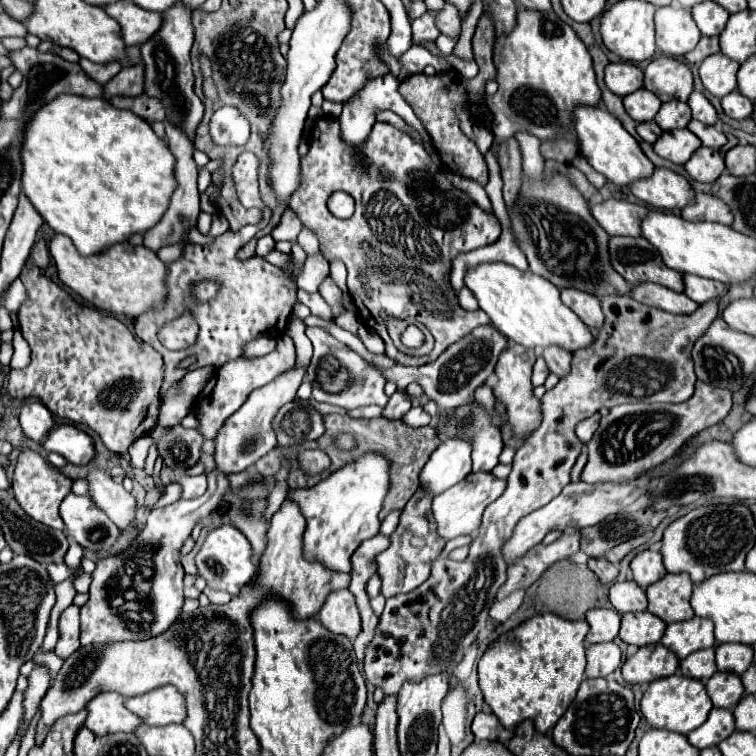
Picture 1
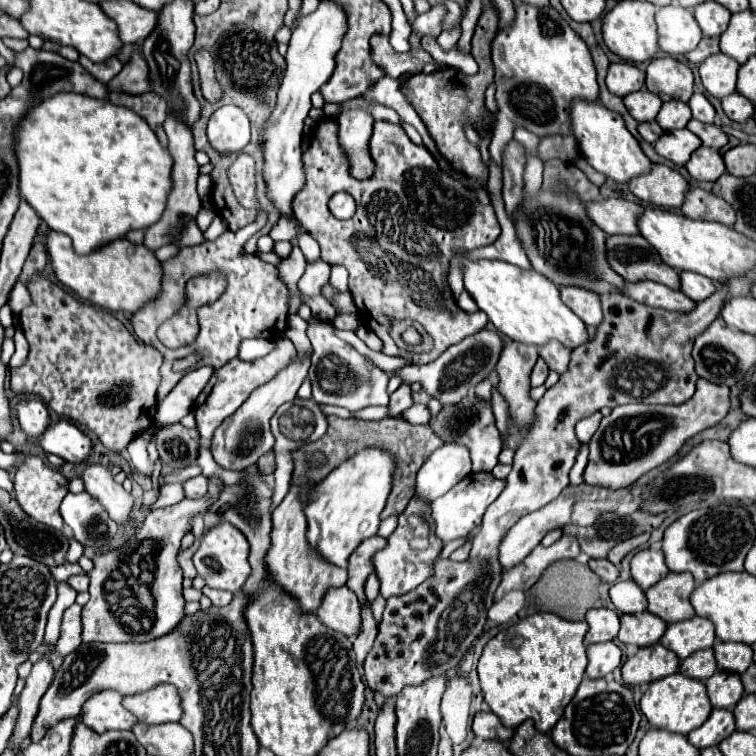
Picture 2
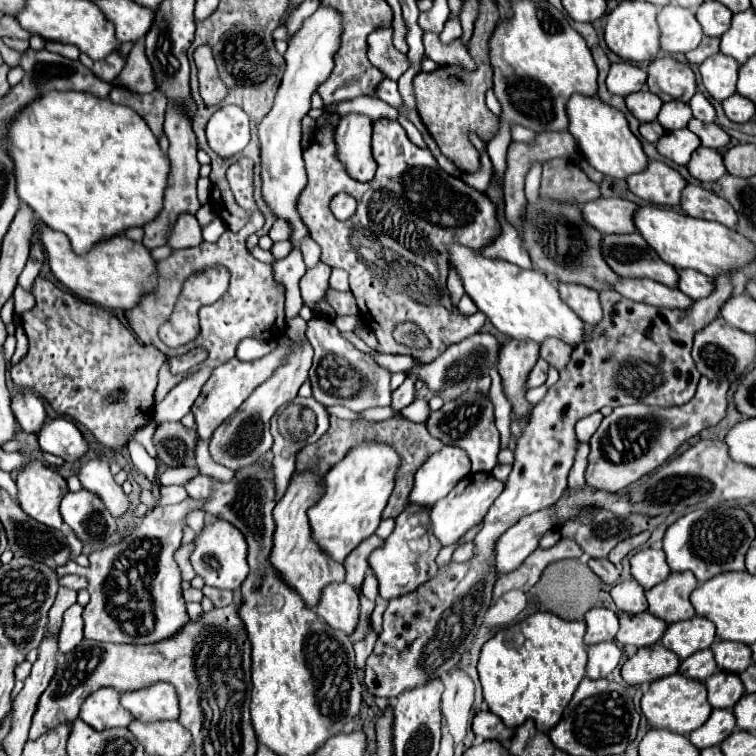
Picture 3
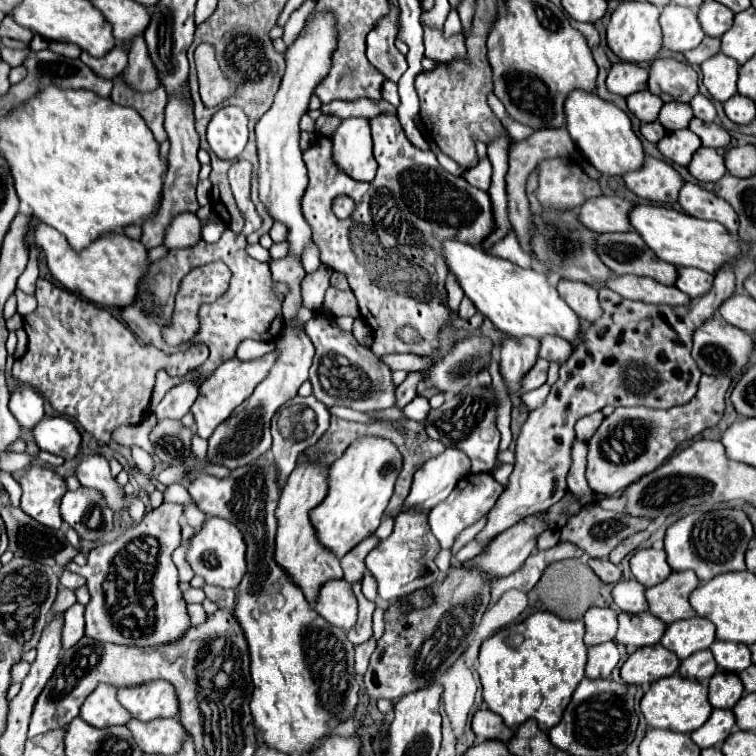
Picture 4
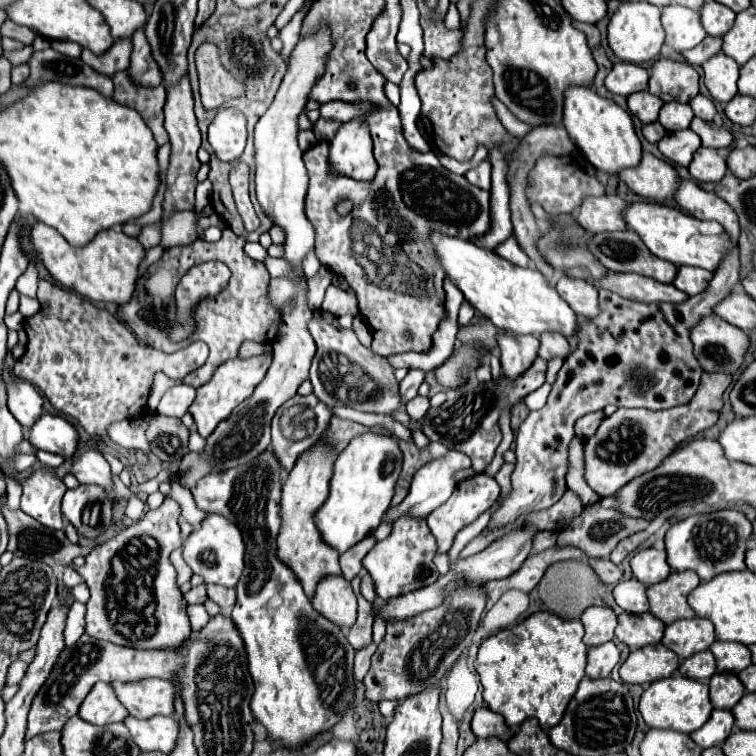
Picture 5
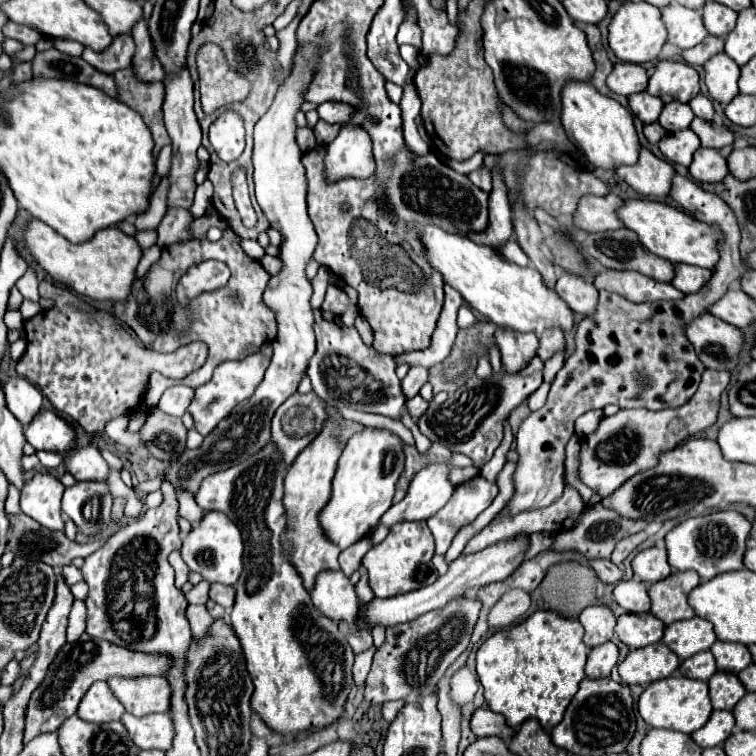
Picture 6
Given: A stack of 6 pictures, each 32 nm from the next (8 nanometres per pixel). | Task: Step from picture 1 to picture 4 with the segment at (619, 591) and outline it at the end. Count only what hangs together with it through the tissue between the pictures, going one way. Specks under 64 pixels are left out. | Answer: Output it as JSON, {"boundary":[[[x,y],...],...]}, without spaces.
{"boundary":[[[630,578],[630,580],[622,580],[614,586],[612,598],[614,598],[616,606],[622,608],[624,612],[642,614],[648,610],[648,602],[646,602],[644,592],[646,592],[646,588],[638,580]]]}

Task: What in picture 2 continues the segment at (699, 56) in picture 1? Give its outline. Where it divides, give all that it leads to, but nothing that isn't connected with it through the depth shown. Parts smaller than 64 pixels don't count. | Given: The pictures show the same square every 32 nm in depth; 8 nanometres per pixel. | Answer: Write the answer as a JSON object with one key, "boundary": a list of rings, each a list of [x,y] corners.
{"boundary":[[[704,36],[704,38],[700,40],[700,44],[698,44],[692,52],[686,54],[686,58],[688,58],[688,62],[700,64],[702,60],[706,60],[708,56],[712,56],[712,54],[716,54],[716,52],[718,52],[718,38],[708,38],[708,36]]]}

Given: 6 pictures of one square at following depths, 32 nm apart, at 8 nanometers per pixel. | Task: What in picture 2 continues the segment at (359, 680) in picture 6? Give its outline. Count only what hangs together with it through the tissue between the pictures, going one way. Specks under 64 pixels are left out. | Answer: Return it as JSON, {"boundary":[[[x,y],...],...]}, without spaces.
{"boundary":[[[362,608],[362,632],[360,632],[360,636],[354,640],[354,652],[356,652],[356,660],[358,660],[358,664],[364,664],[364,660],[366,660],[366,656],[368,656],[368,652],[372,650],[372,644],[374,644],[374,640],[376,640],[376,622],[374,622],[374,618],[372,618],[372,612],[370,610],[366,610],[366,608]]]}

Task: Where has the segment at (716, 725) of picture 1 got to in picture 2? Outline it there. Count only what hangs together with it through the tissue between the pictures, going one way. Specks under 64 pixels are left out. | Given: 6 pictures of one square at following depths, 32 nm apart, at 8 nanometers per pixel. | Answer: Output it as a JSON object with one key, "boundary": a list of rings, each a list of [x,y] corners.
{"boundary":[[[714,708],[710,718],[696,730],[692,730],[688,734],[688,740],[696,746],[696,748],[708,748],[708,746],[716,746],[720,744],[724,738],[728,738],[732,732],[736,730],[734,724],[734,714],[730,710],[720,710]]]}

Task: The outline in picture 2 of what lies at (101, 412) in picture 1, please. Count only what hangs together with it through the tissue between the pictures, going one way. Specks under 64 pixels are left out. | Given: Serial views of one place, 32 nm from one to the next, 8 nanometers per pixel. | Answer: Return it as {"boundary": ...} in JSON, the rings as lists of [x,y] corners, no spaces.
{"boundary":[[[36,274],[30,280],[28,290],[32,294],[32,304],[20,312],[20,324],[30,342],[30,354],[20,368],[12,368],[12,390],[40,396],[58,416],[84,424],[108,450],[122,452],[128,442],[154,420],[156,388],[160,384],[158,370],[164,360],[162,354],[156,352],[156,348],[138,342],[116,316],[94,304],[80,302],[48,278]]]}

